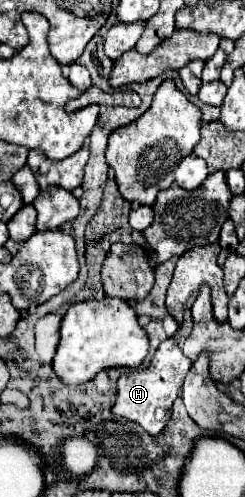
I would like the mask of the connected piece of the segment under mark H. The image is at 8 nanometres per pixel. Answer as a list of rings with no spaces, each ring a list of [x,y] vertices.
[[[191,310],[184,311],[182,325],[176,331],[174,337],[166,339],[160,343],[158,351],[154,353],[150,365],[142,371],[130,371],[130,373],[122,373],[118,379],[118,395],[116,395],[116,403],[112,407],[112,413],[124,419],[130,419],[138,425],[142,425],[150,435],[158,435],[168,419],[170,419],[170,411],[172,411],[172,403],[174,399],[180,395],[182,391],[182,381],[192,365],[192,361],[182,353],[182,345],[186,341],[192,331],[194,321]]]

